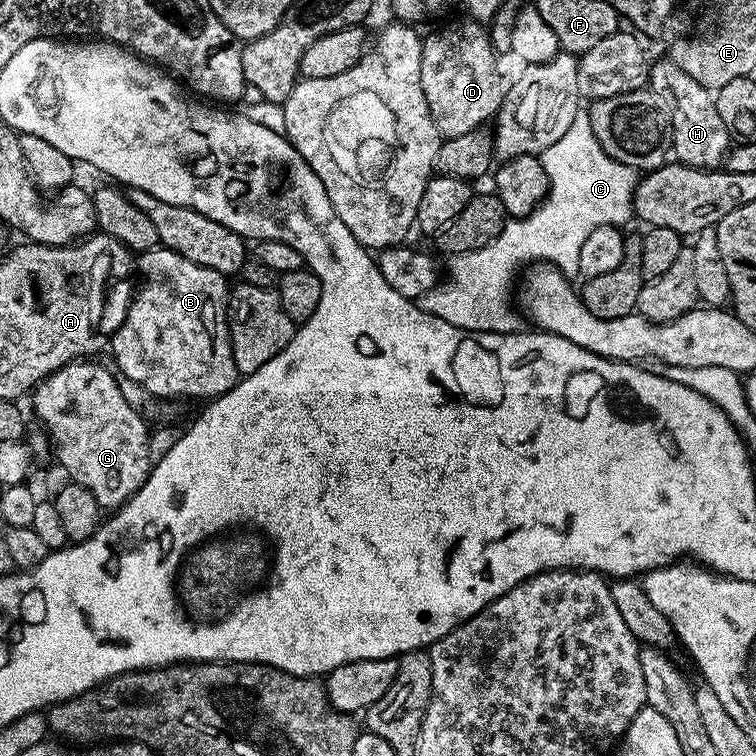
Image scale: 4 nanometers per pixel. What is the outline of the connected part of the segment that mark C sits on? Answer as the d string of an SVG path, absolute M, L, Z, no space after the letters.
M581 110L580 113L574 118L574 122L570 122L566 134L562 134L562 138L558 138L558 142L554 142L554 146L550 146L542 154L544 162L544 169L548 175L548 194L544 197L544 201L537 206L528 216L517 216L515 218L505 219L502 230L490 242L486 242L486 246L482 246L479 250L470 250L463 252L457 256L452 256L449 259L448 272L446 268L446 279L443 282L437 282L433 288L426 294L422 294L419 298L420 309L426 314L434 314L434 318L442 318L442 322L450 322L450 326L458 326L462 330L470 330L471 332L502 332L505 331L506 324L504 324L504 295L508 292L508 287L512 284L512 279L516 276L516 267L519 264L523 266L531 265L533 262L547 262L553 268L560 269L565 276L572 278L580 271L578 262L578 254L582 250L582 242L586 242L586 234L590 234L590 230L594 230L598 226L610 226L615 224L617 226L624 226L624 223L629 219L633 219L634 213L632 211L632 195L636 192L638 183L637 169L626 166L622 162L618 162L614 158L610 158L610 154L606 154L606 150L602 150L602 146L598 142L598 138L594 138L594 130L590 126L590 118L587 111Z

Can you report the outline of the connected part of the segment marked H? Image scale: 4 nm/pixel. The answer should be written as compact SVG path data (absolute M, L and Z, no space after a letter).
M664 58L651 65L650 88L664 101L672 118L672 147L675 159L691 168L716 170L723 165L728 154L730 137L726 122L718 115L715 95L704 88L690 74L678 70L671 58Z

